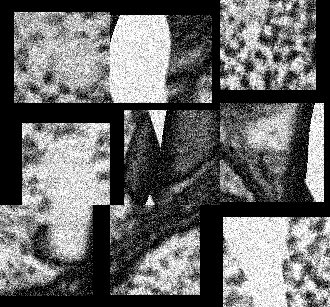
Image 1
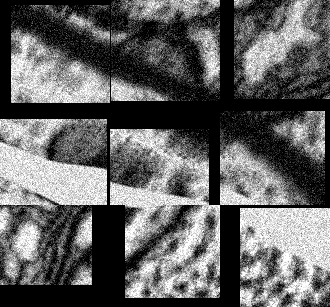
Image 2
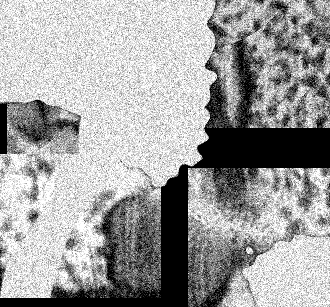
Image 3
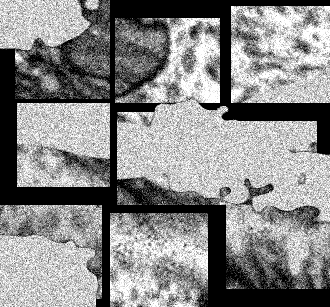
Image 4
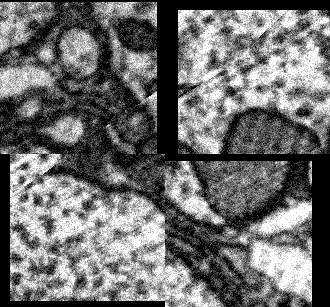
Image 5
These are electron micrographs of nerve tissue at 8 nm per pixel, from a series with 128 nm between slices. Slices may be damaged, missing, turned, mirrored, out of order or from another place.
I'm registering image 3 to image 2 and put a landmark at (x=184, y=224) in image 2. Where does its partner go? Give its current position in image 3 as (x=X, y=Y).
(x=251, y=76)

